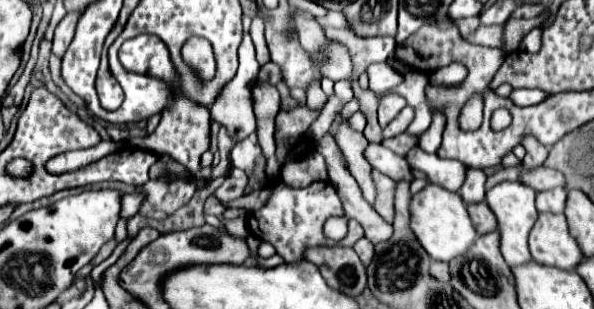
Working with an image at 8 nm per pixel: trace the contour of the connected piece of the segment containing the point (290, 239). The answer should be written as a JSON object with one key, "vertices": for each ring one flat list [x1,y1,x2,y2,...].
{"vertices":[[279,180,271,188,273,188,271,196,267,198,263,208,253,212,253,218,257,220,261,240,273,244,277,254,283,256,285,262,301,262,305,248,311,248,311,246,334,246,336,244,353,246,359,238,363,238,363,228,355,220,349,220,349,232,343,238,343,242,333,242,323,234,323,224,327,218,343,216,341,200,329,182,315,182,309,188,295,190,295,188,291,188]]}

